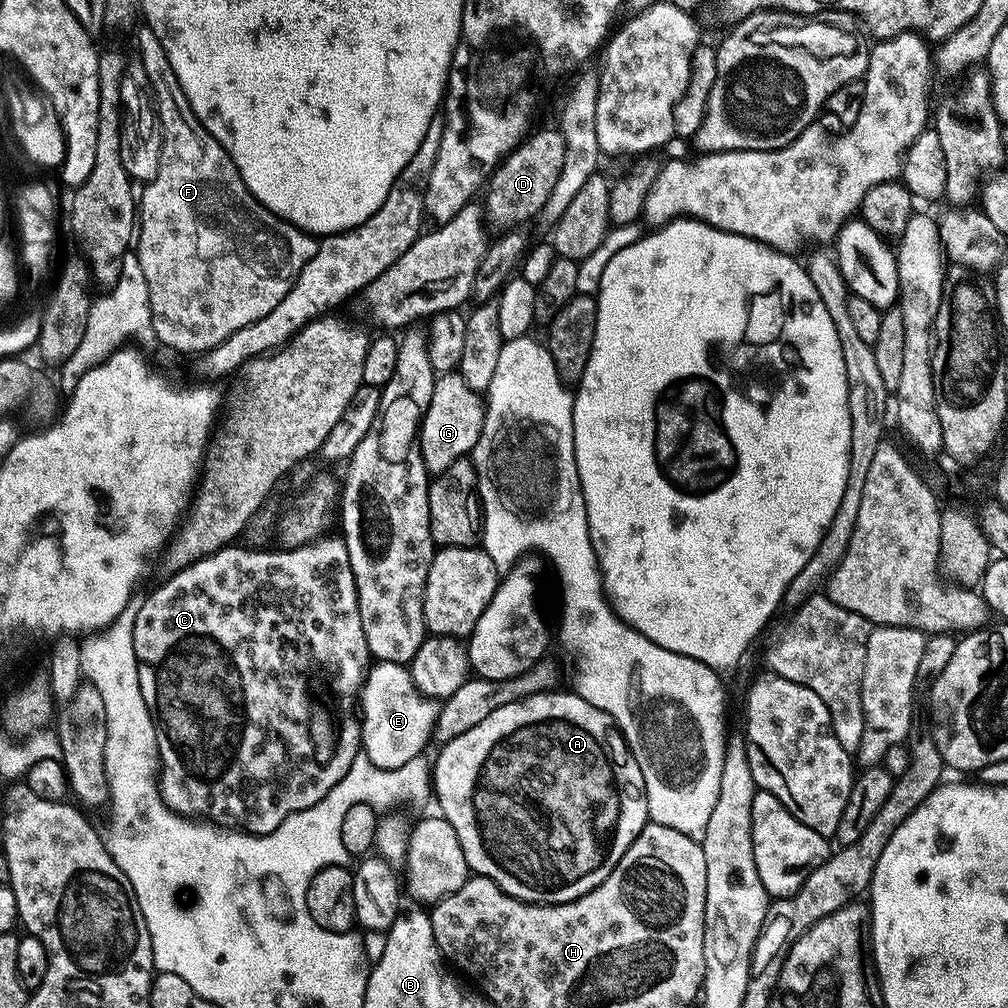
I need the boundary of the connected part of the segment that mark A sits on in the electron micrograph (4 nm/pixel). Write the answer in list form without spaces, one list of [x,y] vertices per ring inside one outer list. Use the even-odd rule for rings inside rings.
[[[549,690],[539,692],[533,696],[522,698],[518,702],[510,702],[506,706],[498,706],[494,714],[482,718],[478,726],[470,726],[464,734],[458,734],[458,738],[443,745],[434,756],[434,767],[430,772],[430,784],[434,789],[434,800],[440,803],[439,815],[443,816],[450,826],[454,826],[454,834],[458,834],[458,842],[462,846],[462,854],[466,854],[466,862],[469,869],[475,875],[485,876],[494,881],[507,896],[513,896],[524,900],[528,904],[565,904],[576,900],[582,894],[594,890],[618,866],[622,854],[634,842],[634,838],[648,819],[648,799],[644,789],[642,770],[629,750],[624,735],[613,724],[610,714],[606,714],[598,706],[586,702],[586,698],[576,695],[575,691],[560,692],[561,690]]]

